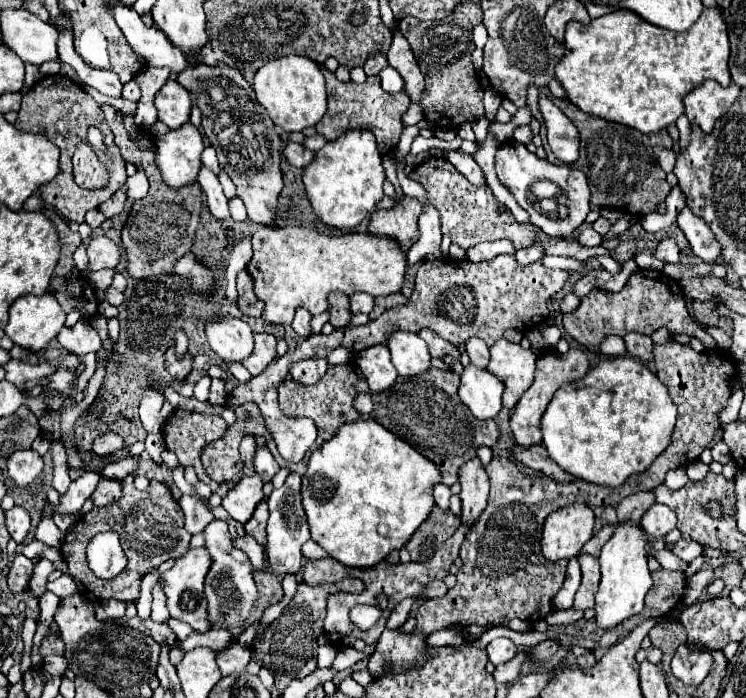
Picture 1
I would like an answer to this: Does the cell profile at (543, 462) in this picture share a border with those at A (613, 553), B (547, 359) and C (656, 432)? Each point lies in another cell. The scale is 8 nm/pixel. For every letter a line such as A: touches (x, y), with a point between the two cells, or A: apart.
A: apart
B: touches (527, 445)
C: touches (557, 463)

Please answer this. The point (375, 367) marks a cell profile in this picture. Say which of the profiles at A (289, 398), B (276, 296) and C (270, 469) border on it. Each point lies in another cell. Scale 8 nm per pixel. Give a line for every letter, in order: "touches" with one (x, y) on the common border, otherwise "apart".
A: touches (363, 375)
B: apart
C: apart

